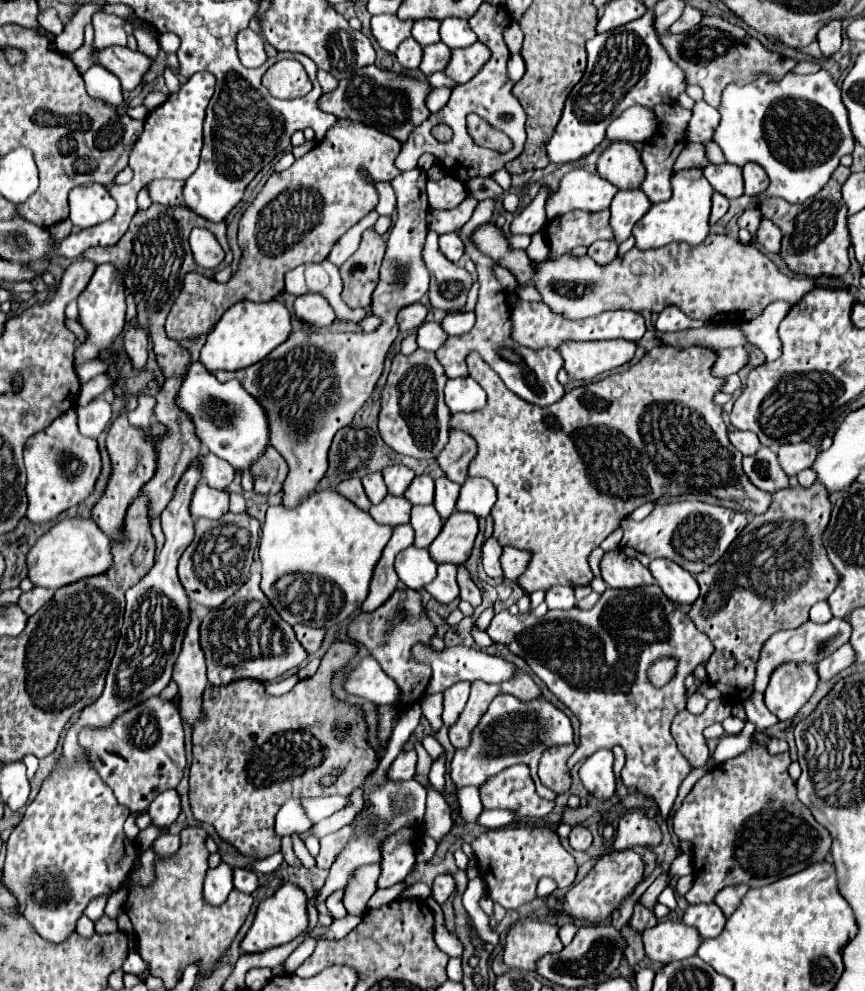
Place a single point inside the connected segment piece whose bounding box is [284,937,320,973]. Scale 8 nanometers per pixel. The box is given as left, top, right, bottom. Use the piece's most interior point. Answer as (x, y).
(309, 945)

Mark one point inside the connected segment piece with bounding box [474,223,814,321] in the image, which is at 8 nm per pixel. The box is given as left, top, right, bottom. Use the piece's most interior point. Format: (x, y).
(721, 278)

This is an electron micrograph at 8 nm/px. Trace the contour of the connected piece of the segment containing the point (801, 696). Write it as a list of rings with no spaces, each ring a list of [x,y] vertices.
[[[784,663],[784,667],[776,667],[776,671],[772,673],[772,679],[764,691],[764,703],[780,721],[788,721],[810,699],[810,695],[816,691],[816,685],[818,685],[816,667],[808,663]]]

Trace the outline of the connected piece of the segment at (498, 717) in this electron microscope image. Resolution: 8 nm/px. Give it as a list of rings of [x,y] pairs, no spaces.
[[[500,693],[480,719],[478,727],[472,733],[472,741],[468,749],[456,749],[456,755],[452,759],[452,779],[456,787],[472,785],[476,783],[477,787],[484,785],[492,775],[524,763],[532,771],[532,779],[536,783],[536,791],[540,797],[554,801],[558,795],[544,787],[536,775],[538,759],[546,747],[552,745],[562,745],[562,743],[572,743],[574,741],[574,731],[568,715],[548,703],[546,699],[534,699],[532,703],[522,703],[514,695]]]

